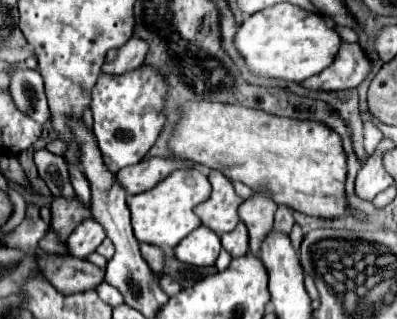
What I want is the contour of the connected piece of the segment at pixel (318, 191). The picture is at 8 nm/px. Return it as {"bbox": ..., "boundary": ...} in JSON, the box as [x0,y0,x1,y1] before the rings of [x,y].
{"bbox":[170,103,366,219],"boundary":[[[186,103],[182,107],[182,121],[176,125],[176,135],[170,139],[170,149],[176,157],[184,157],[194,163],[204,165],[206,169],[218,169],[230,179],[238,179],[260,191],[262,187],[270,189],[276,203],[290,205],[294,211],[304,215],[322,217],[322,219],[338,219],[344,215],[354,215],[358,219],[366,219],[364,213],[350,207],[346,199],[346,153],[342,149],[340,135],[312,119],[294,119],[294,117],[278,117],[272,113],[262,113],[258,109],[246,109],[238,105],[224,103]]]}

